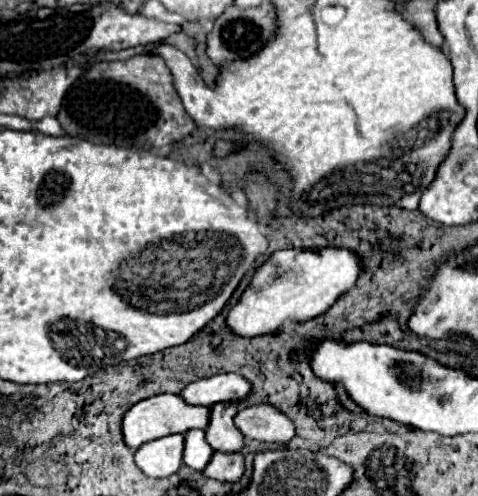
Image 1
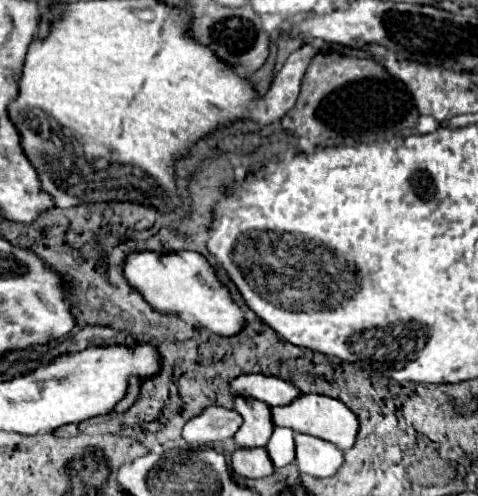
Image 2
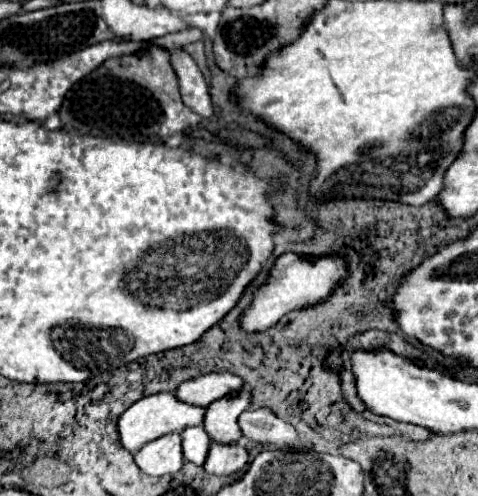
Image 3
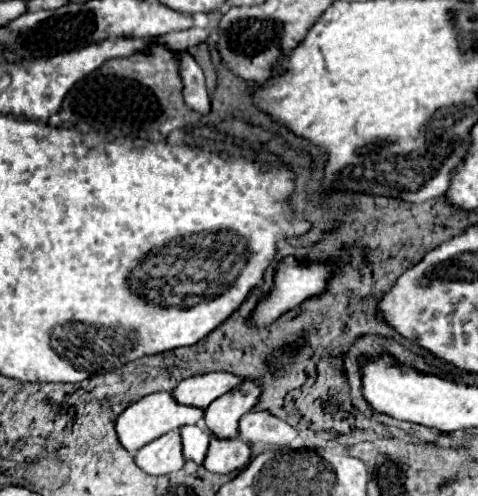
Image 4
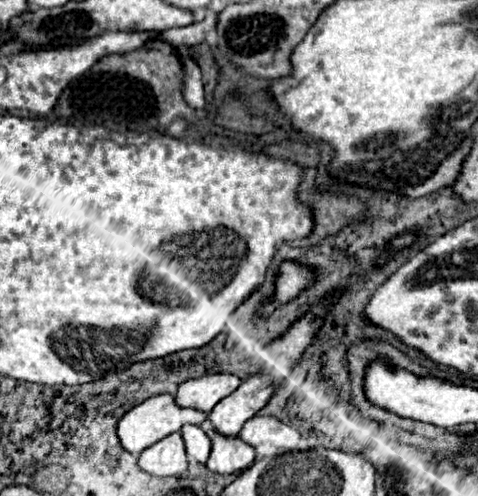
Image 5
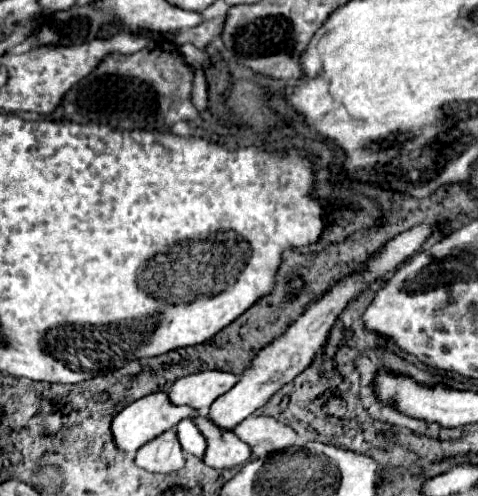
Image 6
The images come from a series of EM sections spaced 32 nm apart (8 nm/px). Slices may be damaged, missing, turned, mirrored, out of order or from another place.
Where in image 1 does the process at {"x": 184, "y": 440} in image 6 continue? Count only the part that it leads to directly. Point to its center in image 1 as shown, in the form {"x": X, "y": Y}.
{"x": 197, "y": 452}

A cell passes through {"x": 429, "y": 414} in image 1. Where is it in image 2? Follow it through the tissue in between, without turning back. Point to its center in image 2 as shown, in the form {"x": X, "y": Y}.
{"x": 90, "y": 384}

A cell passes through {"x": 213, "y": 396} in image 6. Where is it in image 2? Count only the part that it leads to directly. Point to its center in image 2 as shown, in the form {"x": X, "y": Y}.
{"x": 274, "y": 391}

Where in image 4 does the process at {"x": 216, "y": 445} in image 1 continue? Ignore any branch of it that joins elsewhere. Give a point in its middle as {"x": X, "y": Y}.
{"x": 222, "y": 419}

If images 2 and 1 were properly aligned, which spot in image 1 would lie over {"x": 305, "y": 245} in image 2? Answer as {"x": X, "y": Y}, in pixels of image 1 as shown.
{"x": 172, "y": 245}

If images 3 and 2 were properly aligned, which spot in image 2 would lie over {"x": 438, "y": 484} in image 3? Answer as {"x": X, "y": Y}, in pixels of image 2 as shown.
{"x": 39, "y": 484}

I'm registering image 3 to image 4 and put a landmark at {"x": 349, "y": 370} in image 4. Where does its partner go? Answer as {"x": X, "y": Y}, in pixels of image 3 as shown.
{"x": 349, "y": 370}

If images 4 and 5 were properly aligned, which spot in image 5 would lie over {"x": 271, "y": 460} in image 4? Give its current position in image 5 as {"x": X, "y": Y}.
{"x": 275, "y": 462}

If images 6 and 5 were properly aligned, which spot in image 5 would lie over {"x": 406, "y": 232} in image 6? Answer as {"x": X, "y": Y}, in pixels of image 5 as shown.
{"x": 402, "y": 230}

